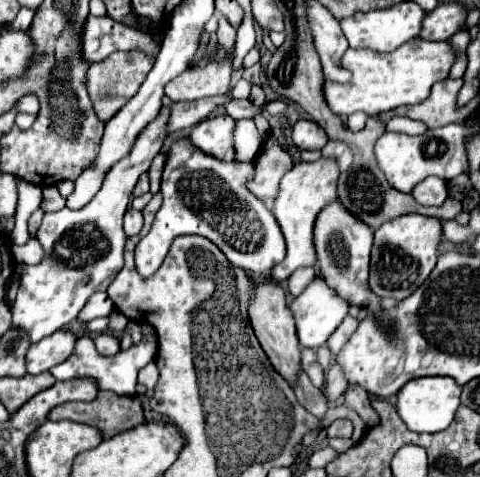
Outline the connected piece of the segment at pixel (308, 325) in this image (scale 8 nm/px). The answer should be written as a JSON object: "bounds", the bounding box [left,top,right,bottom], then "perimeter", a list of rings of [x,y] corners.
{"bounds":[291,275,349,349],"perimeter":[[[315,275],[313,281],[305,287],[305,291],[293,299],[291,311],[293,311],[295,323],[297,323],[299,343],[303,347],[317,349],[317,347],[325,345],[327,339],[333,335],[333,331],[341,325],[341,321],[345,319],[345,315],[349,311],[349,301],[343,299],[335,289],[331,289],[321,275]]]}

